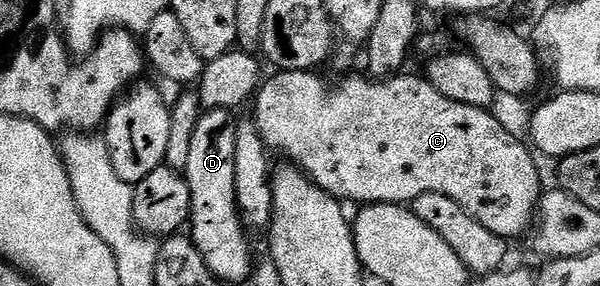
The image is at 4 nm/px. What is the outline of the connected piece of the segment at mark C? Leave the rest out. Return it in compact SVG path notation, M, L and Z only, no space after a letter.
M278 70L274 75L267 77L262 85L258 87L258 93L253 99L252 117L258 125L260 136L264 140L267 151L275 155L283 154L283 159L289 160L297 166L302 173L308 175L324 192L328 192L333 198L345 200L347 203L358 202L357 204L413 204L421 194L428 192L440 192L456 204L460 204L472 215L488 232L496 232L496 236L507 240L518 238L522 233L529 231L536 222L536 211L539 209L544 193L542 187L542 178L538 175L538 166L534 163L535 155L531 147L525 141L521 142L514 134L509 134L502 127L502 122L498 118L490 115L489 109L481 110L468 104L460 104L456 100L448 100L448 96L440 96L436 88L427 82L425 77L414 74L399 72L393 78L385 80L375 80L369 76L354 74L351 78L346 78L338 87L326 86L326 82L321 78L321 73L311 72L309 70Z

